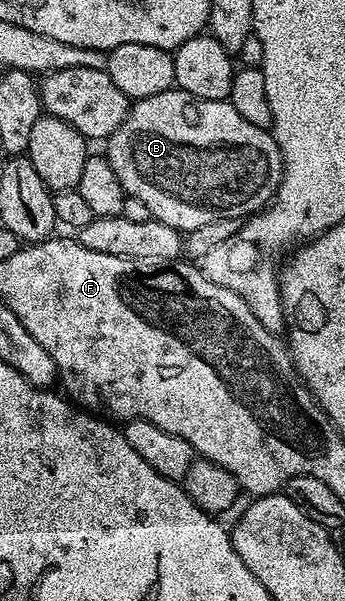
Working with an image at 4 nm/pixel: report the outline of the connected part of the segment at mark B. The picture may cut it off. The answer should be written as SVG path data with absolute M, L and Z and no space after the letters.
M178 90L153 94L153 98L134 101L128 107L125 122L121 122L121 126L117 126L117 130L113 130L113 134L107 137L105 147L107 147L105 155L109 166L113 166L113 172L117 174L117 182L121 182L124 193L145 202L151 219L165 222L165 226L178 228L183 234L197 230L197 226L206 226L208 222L217 222L217 218L239 220L258 213L274 201L275 192L279 189L279 183L283 177L283 155L277 146L275 137L268 129L253 126L253 122L245 122L245 118L241 118L241 114L237 114L237 110L233 110L230 99L202 100L193 94Z

